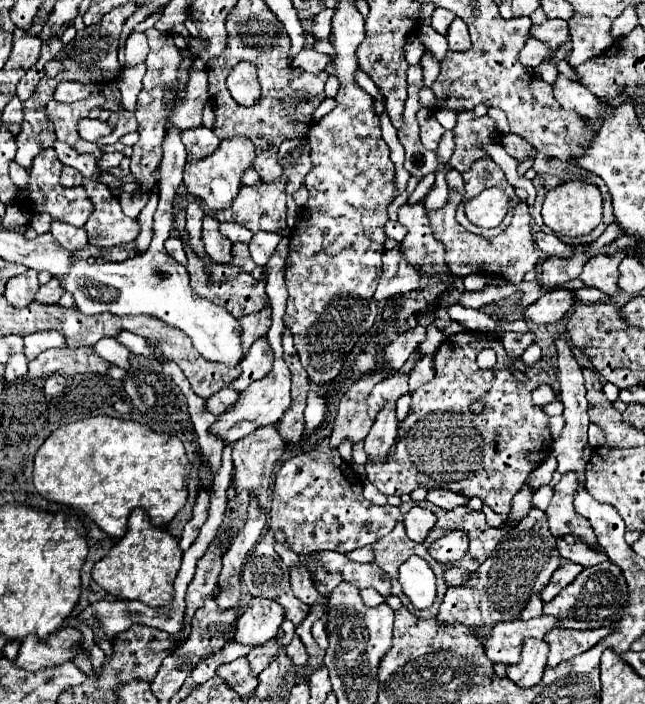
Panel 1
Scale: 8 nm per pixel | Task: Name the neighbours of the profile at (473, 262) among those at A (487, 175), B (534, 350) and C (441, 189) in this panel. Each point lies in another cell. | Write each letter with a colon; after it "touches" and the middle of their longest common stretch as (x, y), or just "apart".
A: touches (464, 189)
B: apart
C: touches (448, 196)

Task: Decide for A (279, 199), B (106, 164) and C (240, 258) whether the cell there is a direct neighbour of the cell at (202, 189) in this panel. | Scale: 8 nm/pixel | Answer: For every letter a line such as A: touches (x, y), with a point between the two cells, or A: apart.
A: touches (231, 203)
B: apart
C: apart

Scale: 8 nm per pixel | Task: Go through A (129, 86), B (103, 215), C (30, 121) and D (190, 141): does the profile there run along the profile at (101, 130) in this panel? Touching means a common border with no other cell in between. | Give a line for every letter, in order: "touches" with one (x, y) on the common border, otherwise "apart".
A: apart
B: apart
C: apart
D: apart

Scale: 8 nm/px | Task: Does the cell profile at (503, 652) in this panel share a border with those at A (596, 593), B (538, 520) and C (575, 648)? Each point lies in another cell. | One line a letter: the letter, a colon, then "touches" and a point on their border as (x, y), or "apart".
A: touches (554, 617)
B: touches (499, 622)
C: touches (551, 630)

